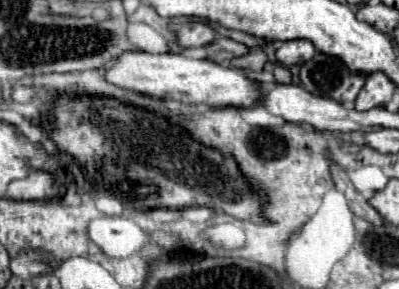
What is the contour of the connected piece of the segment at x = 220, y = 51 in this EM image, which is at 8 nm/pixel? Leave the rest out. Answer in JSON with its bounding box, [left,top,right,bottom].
[207,38,251,62]

